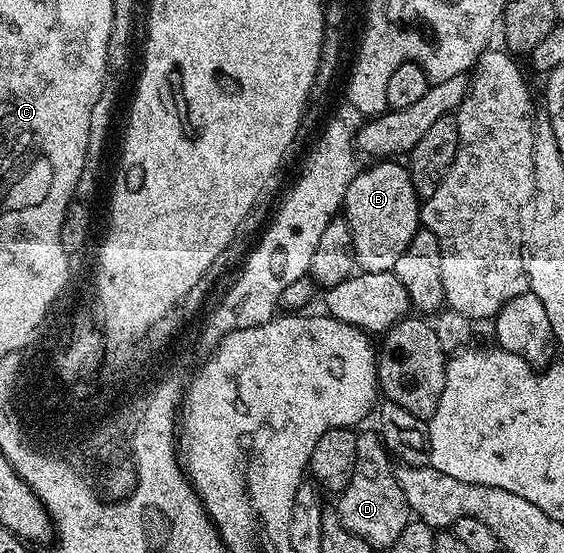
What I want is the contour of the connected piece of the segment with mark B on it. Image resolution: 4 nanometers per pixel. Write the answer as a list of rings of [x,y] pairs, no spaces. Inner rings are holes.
[[[377,161],[369,166],[373,167],[358,170],[351,185],[347,185],[343,217],[351,229],[356,266],[361,271],[391,271],[419,230],[419,196],[404,162]]]

